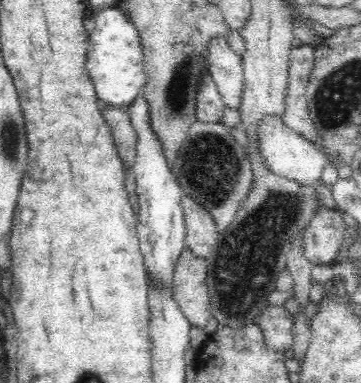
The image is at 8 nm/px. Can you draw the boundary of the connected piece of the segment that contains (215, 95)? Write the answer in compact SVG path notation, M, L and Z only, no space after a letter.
M209 72L205 73L199 83L199 91L196 95L196 121L219 123L225 108L212 76Z

